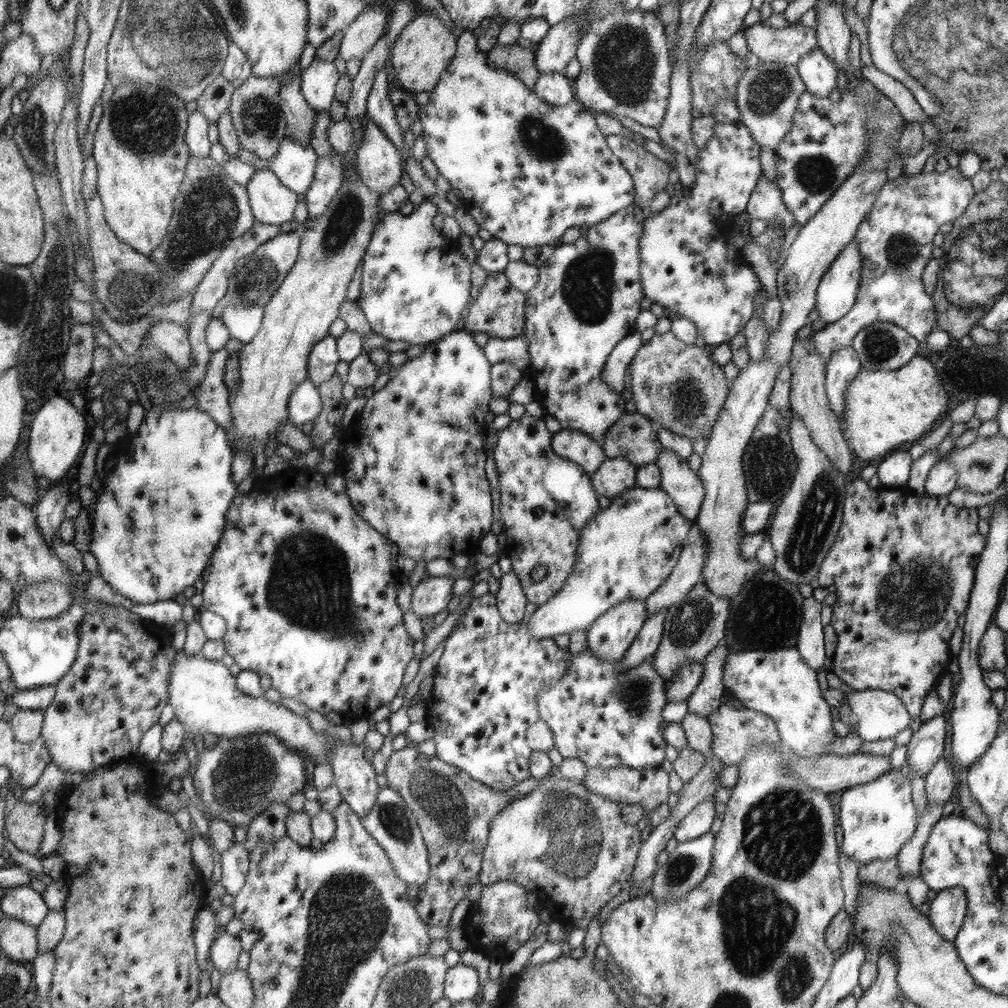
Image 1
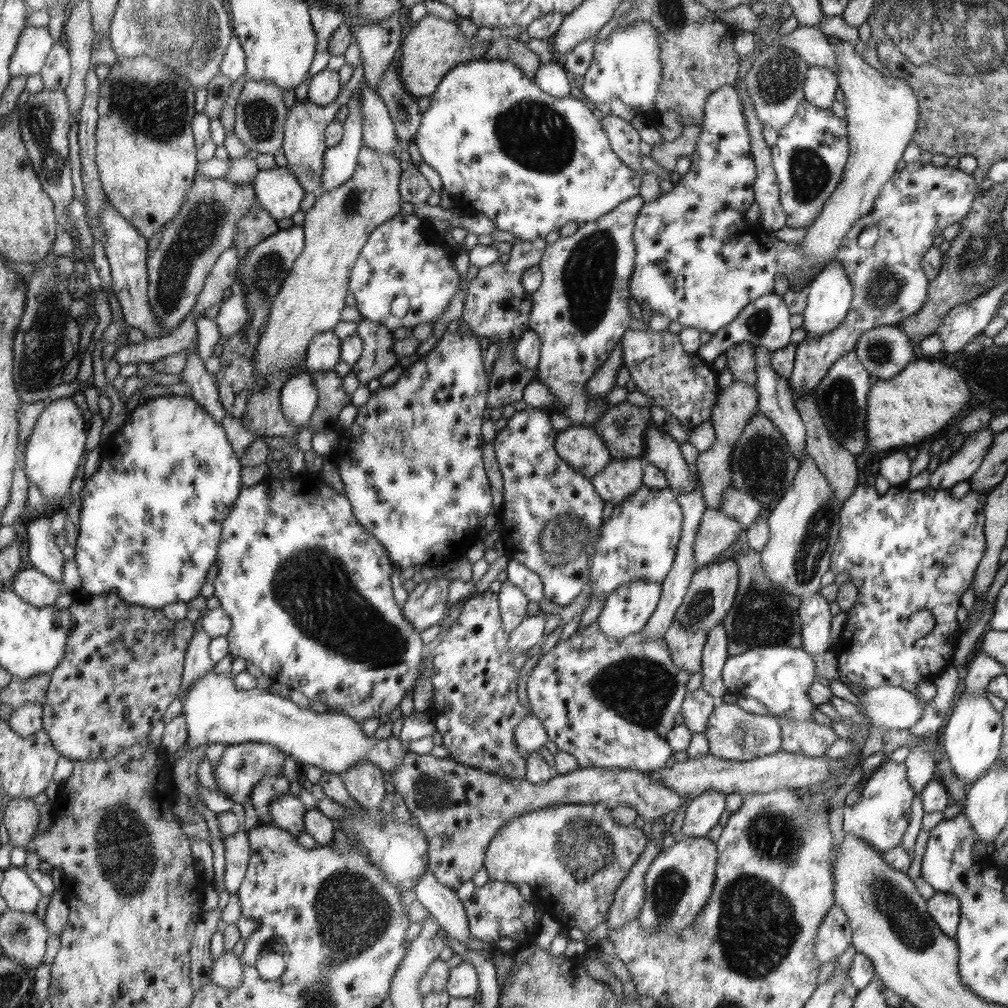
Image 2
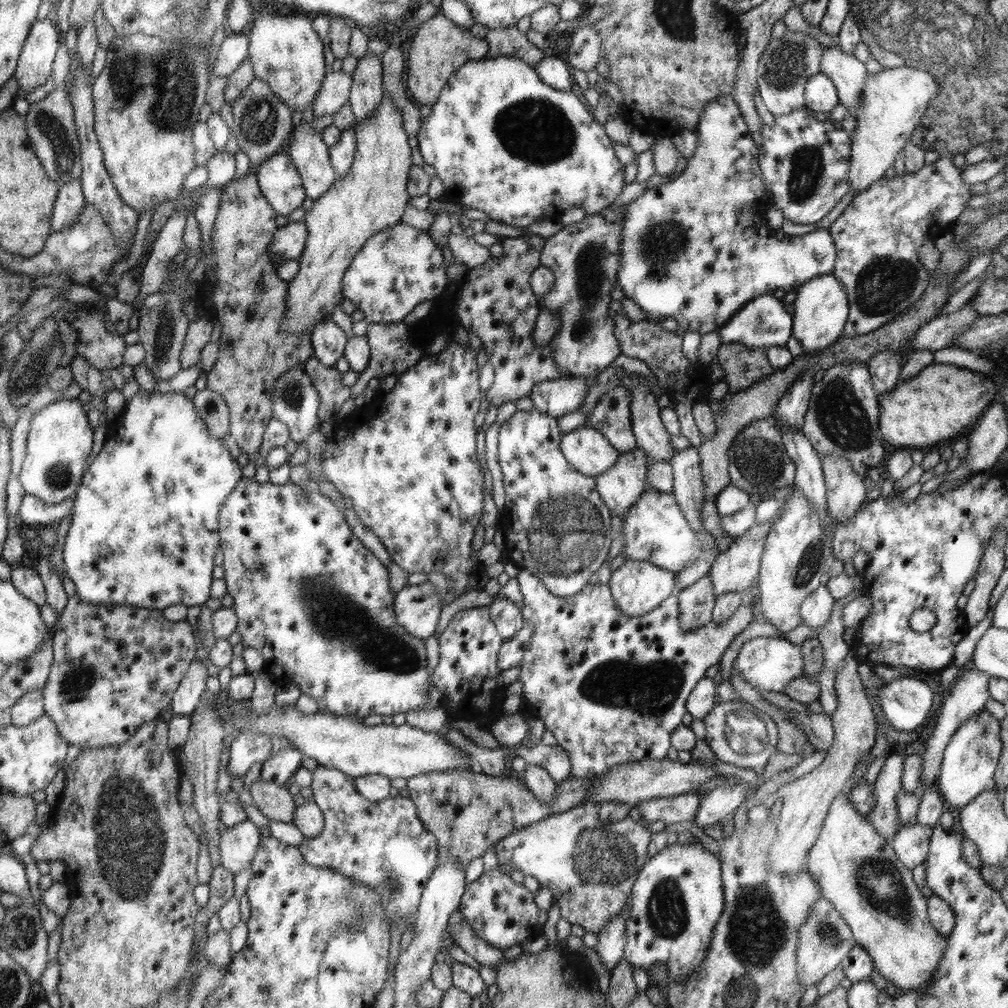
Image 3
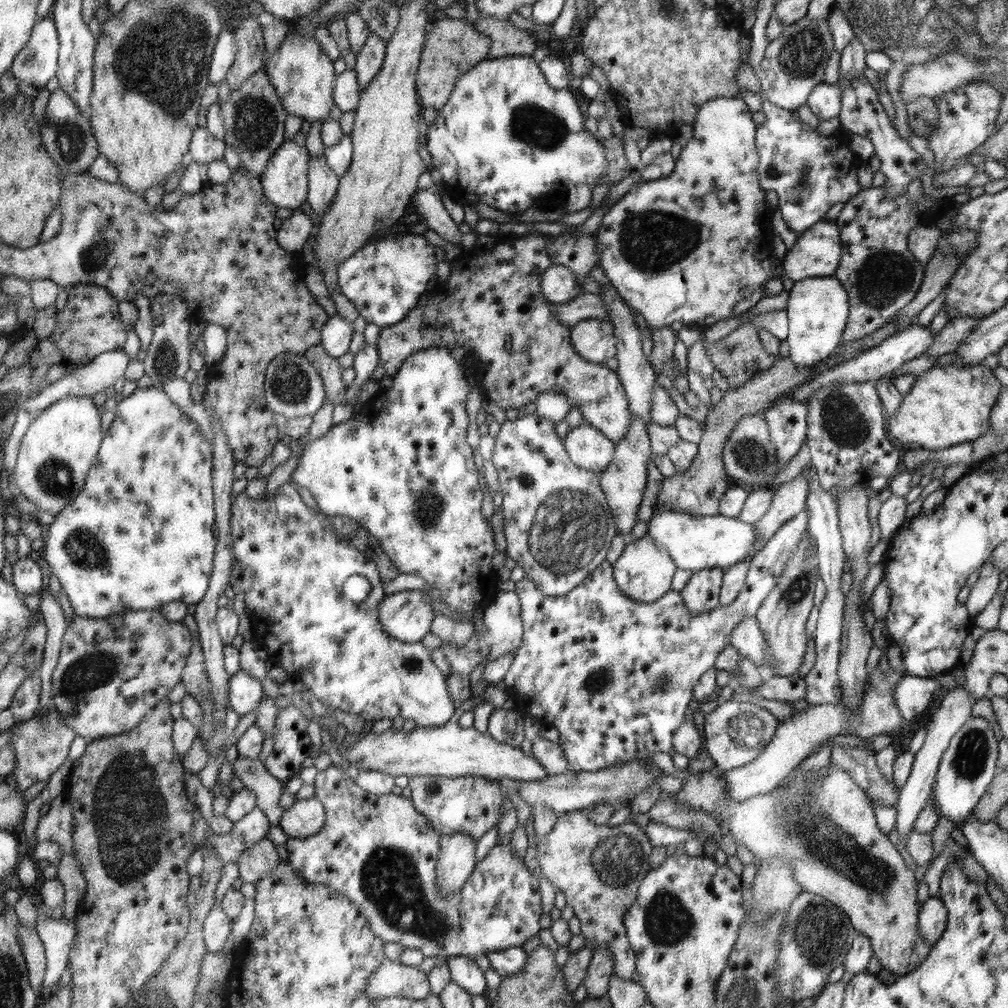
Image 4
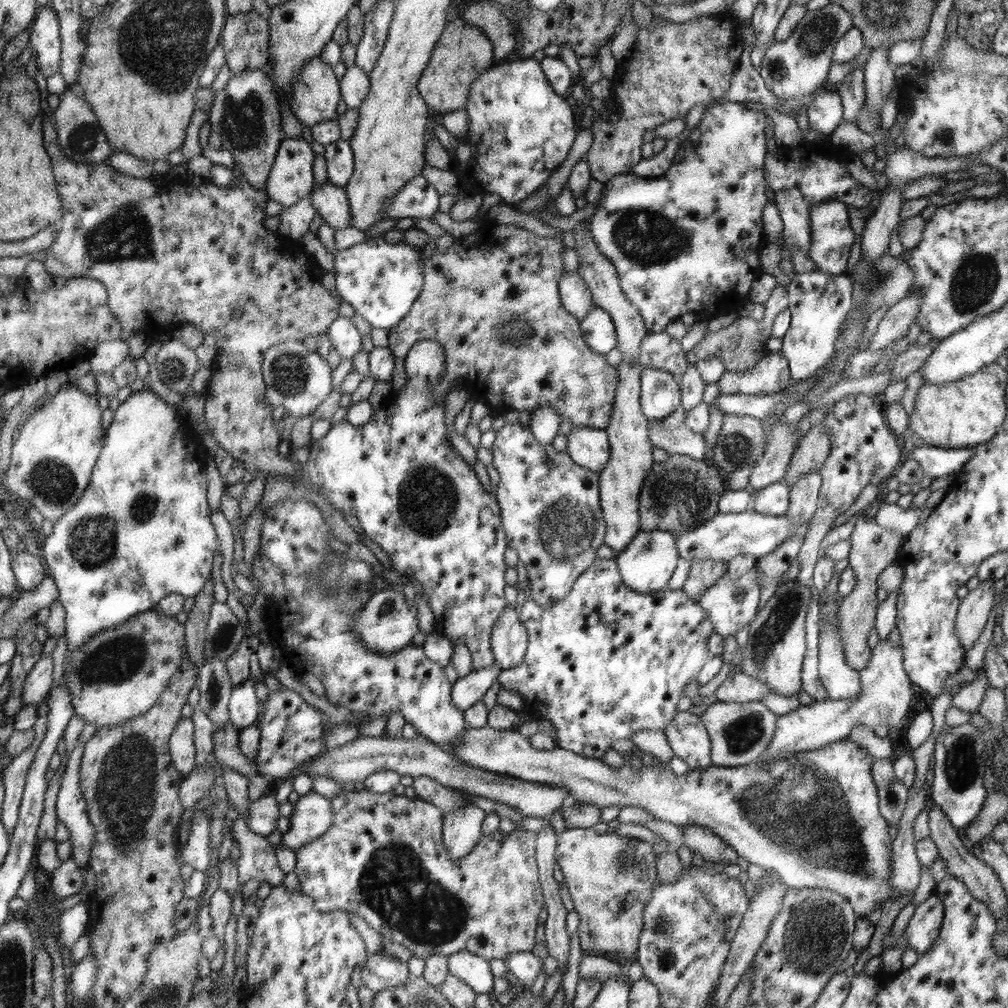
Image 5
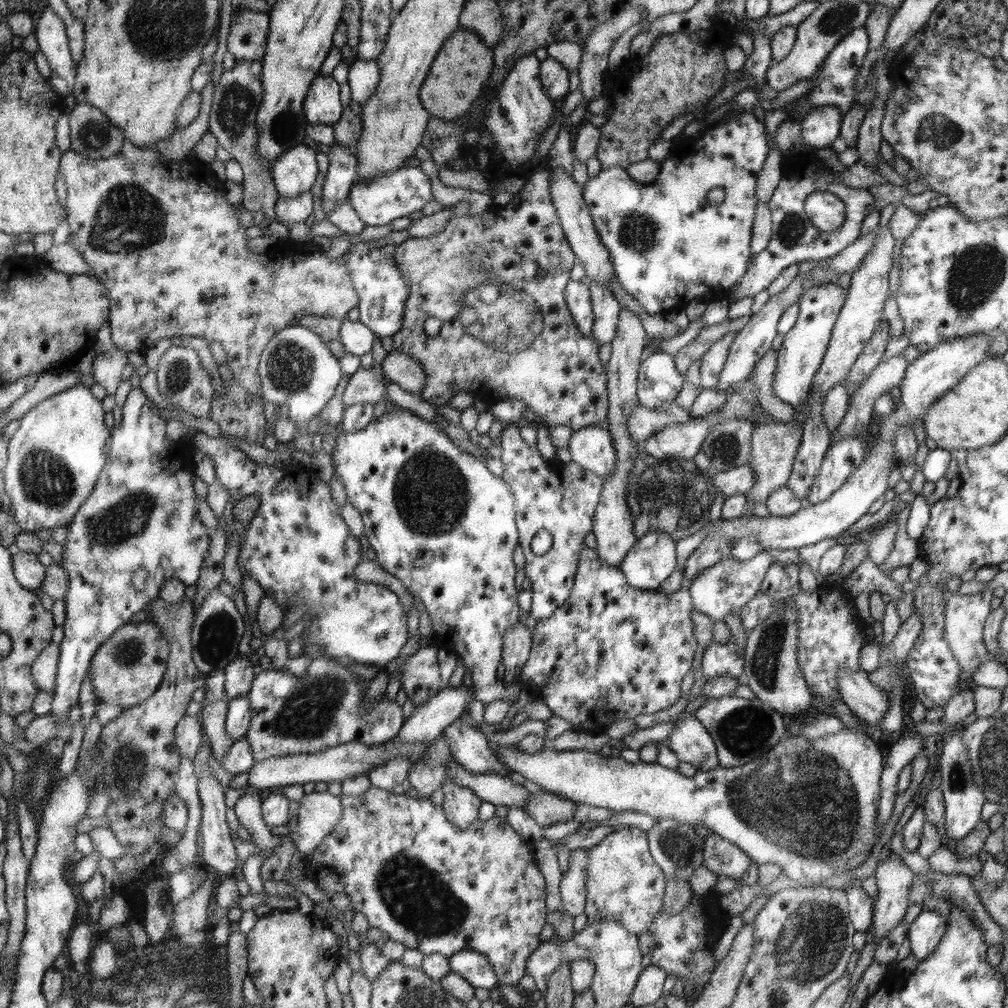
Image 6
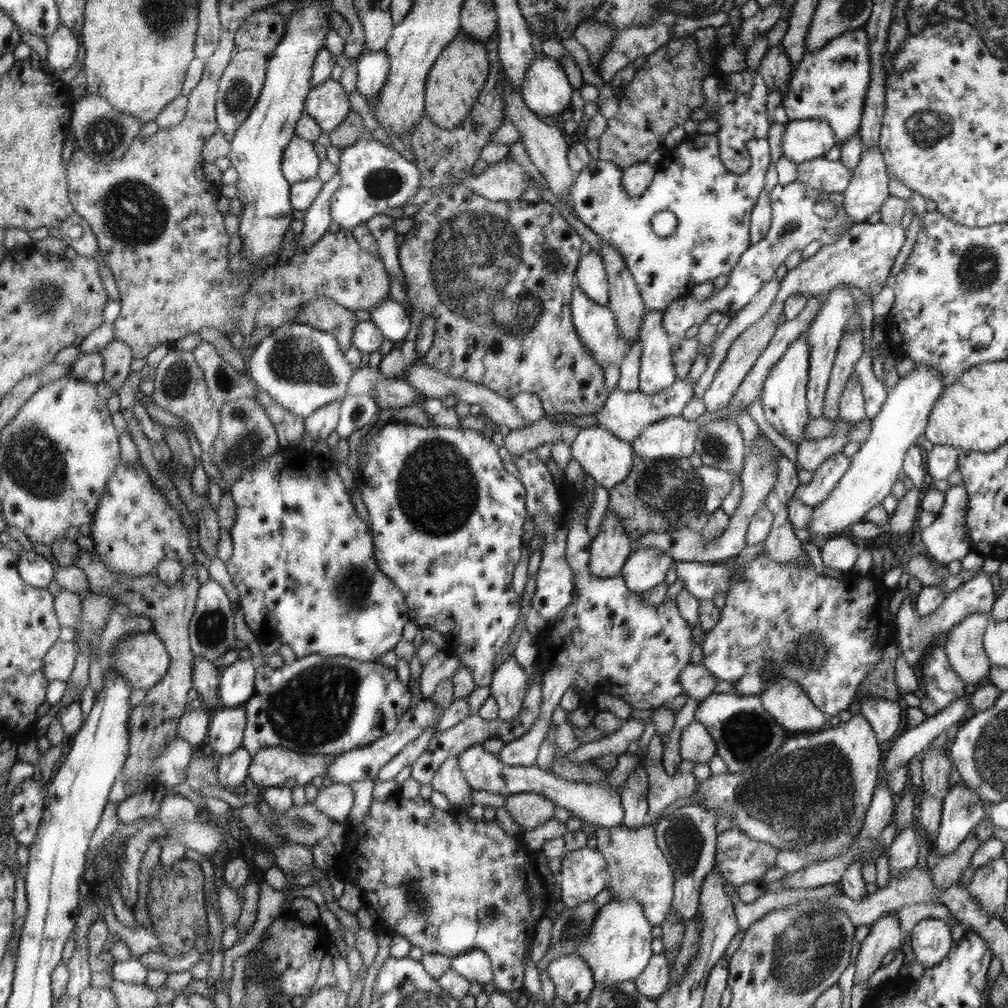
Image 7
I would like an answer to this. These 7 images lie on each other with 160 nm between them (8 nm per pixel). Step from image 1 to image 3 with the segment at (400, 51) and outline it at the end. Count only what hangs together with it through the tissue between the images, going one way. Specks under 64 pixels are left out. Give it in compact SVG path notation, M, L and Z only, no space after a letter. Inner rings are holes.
M439 12L430 20L426 20L412 38L408 50L408 69L404 85L410 97L418 105L432 105L442 94L448 80L460 70L464 64L487 58L488 42L470 34L470 30L462 29Z

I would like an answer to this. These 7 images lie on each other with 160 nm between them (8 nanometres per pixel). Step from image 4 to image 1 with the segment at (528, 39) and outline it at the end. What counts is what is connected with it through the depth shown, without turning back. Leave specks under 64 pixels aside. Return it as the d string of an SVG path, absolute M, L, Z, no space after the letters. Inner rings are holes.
M497 43L486 52L485 59L488 65L511 72L530 89L534 88L540 75L536 69L533 48L523 48L515 44L505 46Z

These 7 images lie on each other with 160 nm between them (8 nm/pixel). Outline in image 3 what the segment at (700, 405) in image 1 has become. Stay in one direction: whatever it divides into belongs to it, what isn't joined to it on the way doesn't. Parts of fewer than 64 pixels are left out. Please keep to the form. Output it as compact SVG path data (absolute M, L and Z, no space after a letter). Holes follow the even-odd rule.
M609 309L609 312L604 316L613 320L621 354L625 354L630 358L638 358L638 360L648 364L648 368L656 376L659 386L665 388L665 393L668 393L673 401L671 406L677 412L682 436L686 436L692 446L699 447L703 440L701 439L700 429L693 417L692 407L697 400L708 398L714 384L709 377L706 365L693 363L682 352L683 338L678 336L676 332L660 328L656 321L646 319L638 322L631 321L626 315L619 314L612 309Z

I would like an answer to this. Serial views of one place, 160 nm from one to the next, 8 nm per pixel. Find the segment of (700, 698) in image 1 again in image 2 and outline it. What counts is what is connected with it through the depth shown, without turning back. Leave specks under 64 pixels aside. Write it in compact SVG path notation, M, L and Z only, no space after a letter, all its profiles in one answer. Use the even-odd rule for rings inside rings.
M719 622L716 628L708 632L701 658L701 689L705 690L717 701L721 701L722 697L727 693L721 672L725 661L728 659L728 635L723 623Z

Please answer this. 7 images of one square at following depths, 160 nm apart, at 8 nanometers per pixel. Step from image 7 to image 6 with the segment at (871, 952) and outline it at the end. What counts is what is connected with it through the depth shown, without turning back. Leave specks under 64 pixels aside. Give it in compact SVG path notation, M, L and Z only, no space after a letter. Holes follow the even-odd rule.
M894 854L880 862L875 870L877 897L874 902L871 928L878 934L876 944L896 928L906 916L909 894L917 875Z

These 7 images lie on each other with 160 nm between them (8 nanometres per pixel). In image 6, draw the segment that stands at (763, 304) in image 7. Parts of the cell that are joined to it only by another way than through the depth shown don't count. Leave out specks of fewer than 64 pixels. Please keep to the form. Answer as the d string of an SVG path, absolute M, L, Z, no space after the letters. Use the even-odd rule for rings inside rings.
M740 330L727 332L727 335L715 342L701 358L701 385L704 389L716 389L718 386L722 369L729 355L729 348L732 346L731 342L736 338L738 332Z

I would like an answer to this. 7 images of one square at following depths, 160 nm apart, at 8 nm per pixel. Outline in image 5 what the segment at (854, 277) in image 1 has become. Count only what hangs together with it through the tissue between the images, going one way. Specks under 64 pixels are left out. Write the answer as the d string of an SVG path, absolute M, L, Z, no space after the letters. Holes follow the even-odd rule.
M819 271L796 273L787 291L791 325L782 337L780 352L788 359L792 380L800 382L814 376L837 352L843 324L853 308L853 282L848 274L832 275Z

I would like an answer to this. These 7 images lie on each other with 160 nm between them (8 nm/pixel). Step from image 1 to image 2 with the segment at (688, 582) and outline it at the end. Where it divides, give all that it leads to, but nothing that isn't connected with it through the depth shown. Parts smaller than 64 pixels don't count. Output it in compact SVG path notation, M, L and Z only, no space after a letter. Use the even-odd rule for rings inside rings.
M707 509L700 519L700 528L694 540L695 570L710 565L725 552L742 532L742 525L725 516L720 509Z

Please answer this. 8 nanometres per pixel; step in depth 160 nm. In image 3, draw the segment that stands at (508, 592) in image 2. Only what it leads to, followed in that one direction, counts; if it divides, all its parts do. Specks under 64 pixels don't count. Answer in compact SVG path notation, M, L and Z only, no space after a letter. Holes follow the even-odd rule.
M498 598L492 602L488 606L488 612L504 641L511 639L525 625L522 610L508 598Z

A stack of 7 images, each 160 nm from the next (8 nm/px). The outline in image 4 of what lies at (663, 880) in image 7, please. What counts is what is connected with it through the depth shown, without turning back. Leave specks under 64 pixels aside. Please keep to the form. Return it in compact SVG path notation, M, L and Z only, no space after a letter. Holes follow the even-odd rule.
M577 810L558 814L551 831L534 844L542 876L564 893L566 904L573 908L575 917L581 922L581 934L585 936L584 948L588 948L592 953L594 950L606 948L612 954L616 977L632 980L636 968L636 955L626 936L623 916L634 904L641 880L651 869L648 857L653 846L646 831L634 821L624 821L613 827L608 824L596 824L588 818L585 810Z

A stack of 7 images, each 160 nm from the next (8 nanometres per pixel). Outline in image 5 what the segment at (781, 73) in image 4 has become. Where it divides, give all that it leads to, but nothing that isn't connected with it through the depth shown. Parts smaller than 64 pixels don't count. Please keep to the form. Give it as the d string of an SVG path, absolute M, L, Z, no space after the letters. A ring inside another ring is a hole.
M830 3L818 10L808 11L789 39L774 41L765 53L760 70L765 85L781 100L798 100L813 94L828 78L833 62L833 46L853 27L852 13L848 13L840 4Z

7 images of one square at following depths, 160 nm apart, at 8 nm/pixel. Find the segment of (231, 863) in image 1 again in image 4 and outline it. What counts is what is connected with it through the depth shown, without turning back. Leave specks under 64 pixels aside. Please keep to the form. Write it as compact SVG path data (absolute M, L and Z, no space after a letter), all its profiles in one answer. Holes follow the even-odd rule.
M255 806L252 812L233 824L231 831L223 835L213 834L203 847L212 849L225 863L237 862L247 848L267 837L270 826L268 817Z

